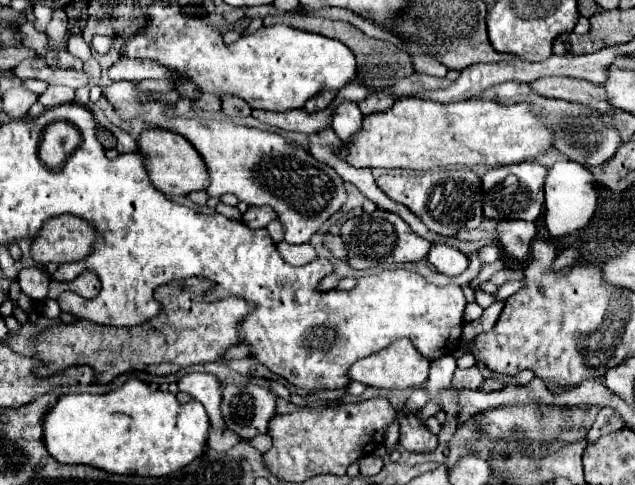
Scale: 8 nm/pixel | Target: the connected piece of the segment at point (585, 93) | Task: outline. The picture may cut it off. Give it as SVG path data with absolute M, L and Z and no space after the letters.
M540 78L528 84L538 96L546 96L546 98L562 98L568 102L578 102L578 104L586 104L594 110L600 112L612 112L614 108L606 102L606 92L596 86L590 84L586 80L576 80L576 78Z

